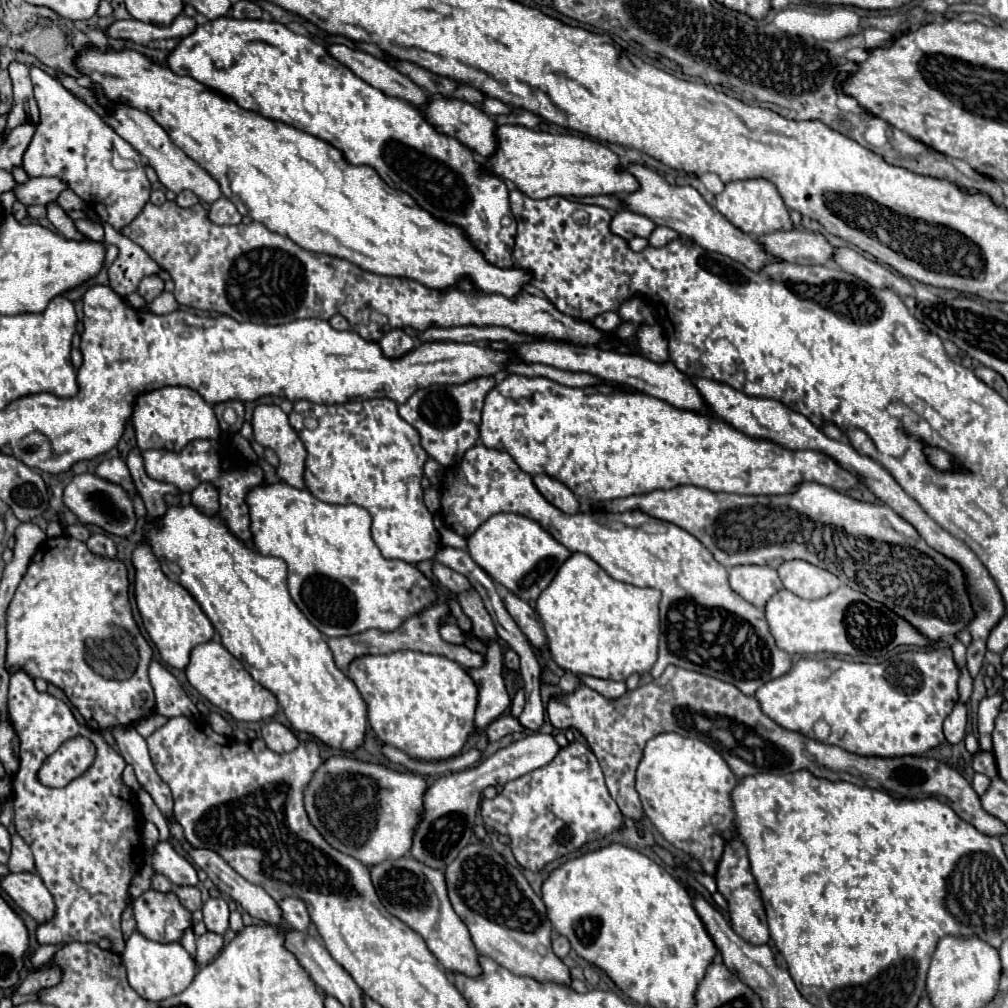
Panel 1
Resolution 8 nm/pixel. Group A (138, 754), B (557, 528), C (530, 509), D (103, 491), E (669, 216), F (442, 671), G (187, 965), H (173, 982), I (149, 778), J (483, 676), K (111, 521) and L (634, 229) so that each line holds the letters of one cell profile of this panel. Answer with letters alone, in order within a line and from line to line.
A I
B C
D K
E
F
G H
J
L

